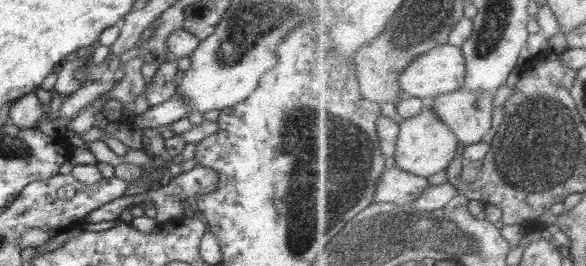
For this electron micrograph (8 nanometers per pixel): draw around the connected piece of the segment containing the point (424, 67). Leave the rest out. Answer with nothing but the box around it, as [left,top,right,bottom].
[401,42,468,99]

